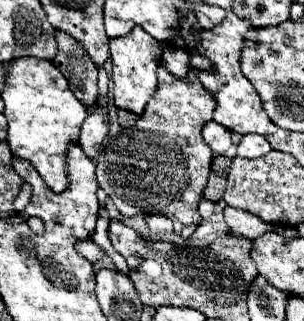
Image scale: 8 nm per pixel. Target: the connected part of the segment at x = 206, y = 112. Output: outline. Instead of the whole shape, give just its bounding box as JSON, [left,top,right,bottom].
[98,67,214,233]

